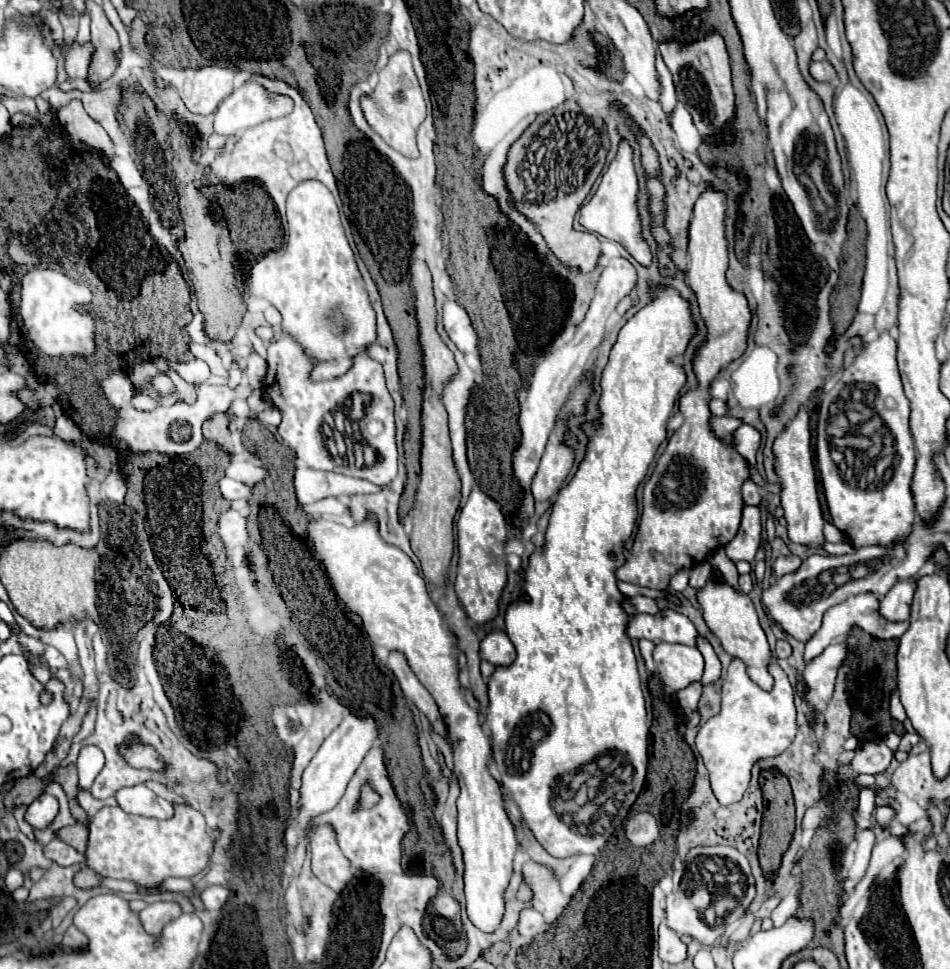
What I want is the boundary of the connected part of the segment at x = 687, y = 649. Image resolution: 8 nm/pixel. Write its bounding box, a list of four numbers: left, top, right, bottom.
[653,642,703,692]

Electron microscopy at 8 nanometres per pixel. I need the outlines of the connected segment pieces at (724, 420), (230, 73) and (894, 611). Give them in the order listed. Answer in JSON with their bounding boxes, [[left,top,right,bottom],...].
[[711,415,741,448],[151,66,237,114],[881,576,919,622]]

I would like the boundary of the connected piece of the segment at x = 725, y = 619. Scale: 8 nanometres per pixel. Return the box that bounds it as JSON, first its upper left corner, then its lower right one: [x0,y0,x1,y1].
[697,578,773,690]

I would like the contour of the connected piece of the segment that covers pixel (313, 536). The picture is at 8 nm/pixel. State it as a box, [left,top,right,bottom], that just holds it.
[307,514,517,932]

